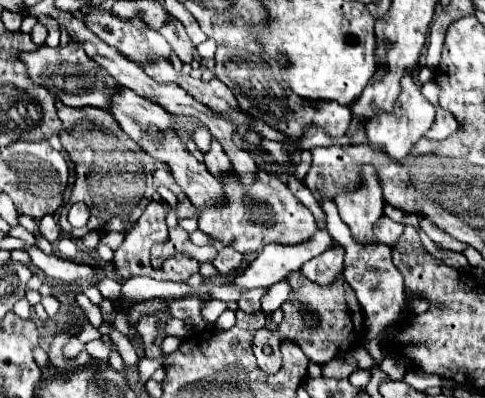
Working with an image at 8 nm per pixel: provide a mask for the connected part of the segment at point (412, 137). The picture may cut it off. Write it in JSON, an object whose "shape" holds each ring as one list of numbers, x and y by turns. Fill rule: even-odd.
{"shape":[[403,77,401,81,401,95,395,103,395,109,391,113,375,113,371,117,371,121,367,121,365,129,367,129,367,137,369,137,369,143,375,145,375,147,383,147,391,159,395,161,401,161,409,155,411,147,429,131,431,123,435,119,435,109,433,105,421,95,419,87,413,83,413,77]]}

